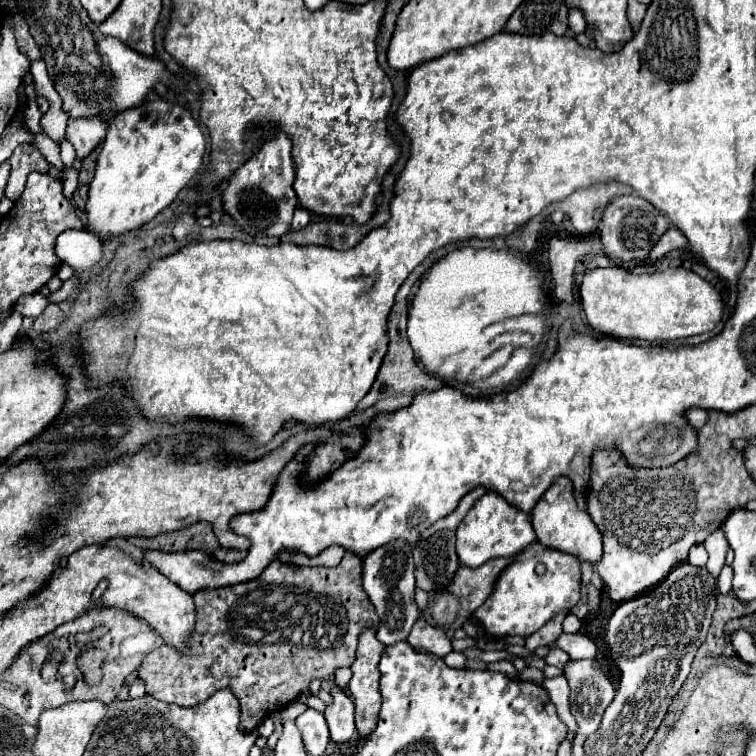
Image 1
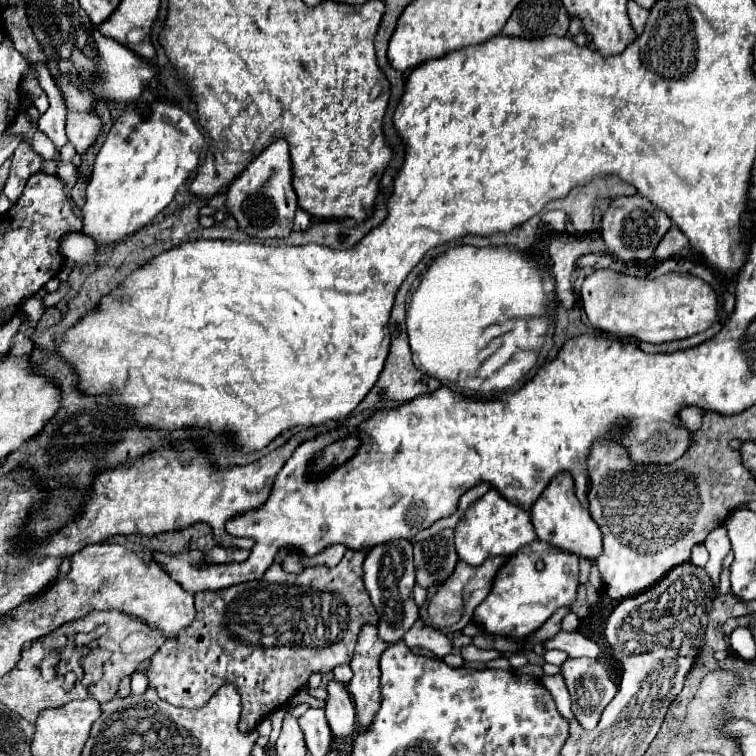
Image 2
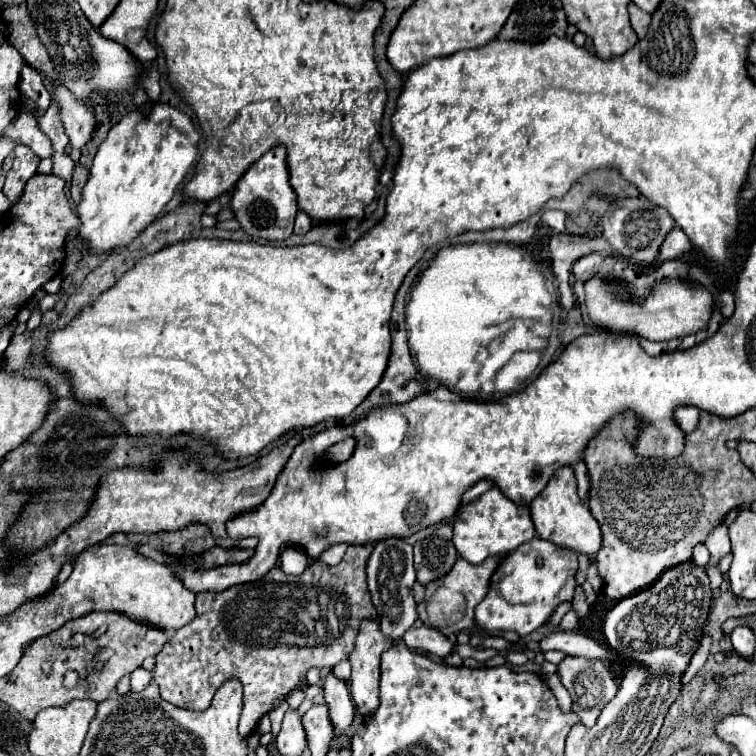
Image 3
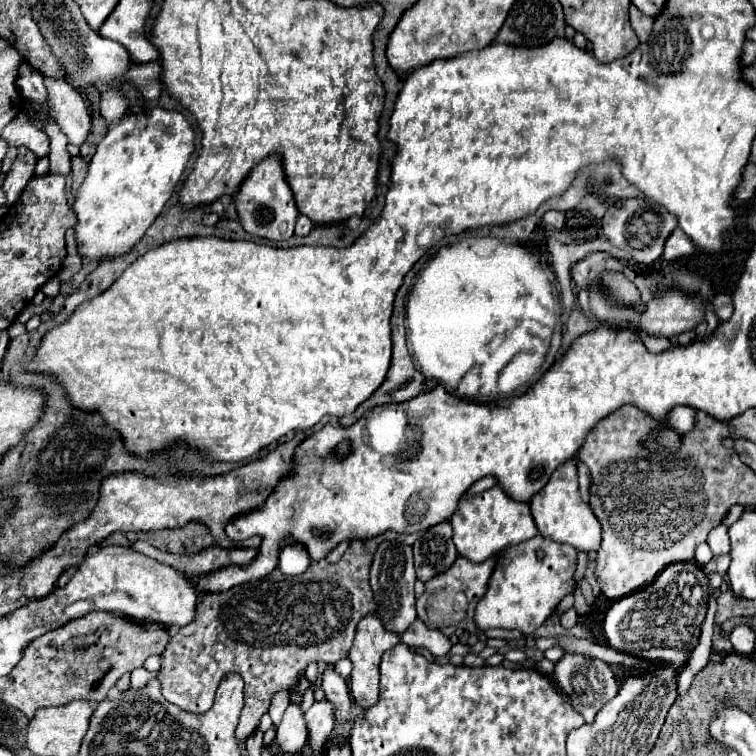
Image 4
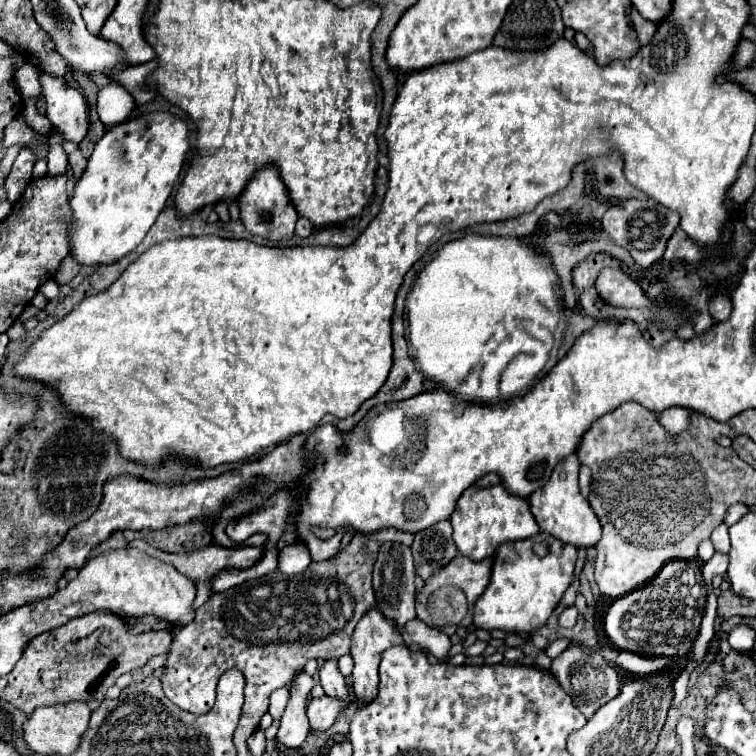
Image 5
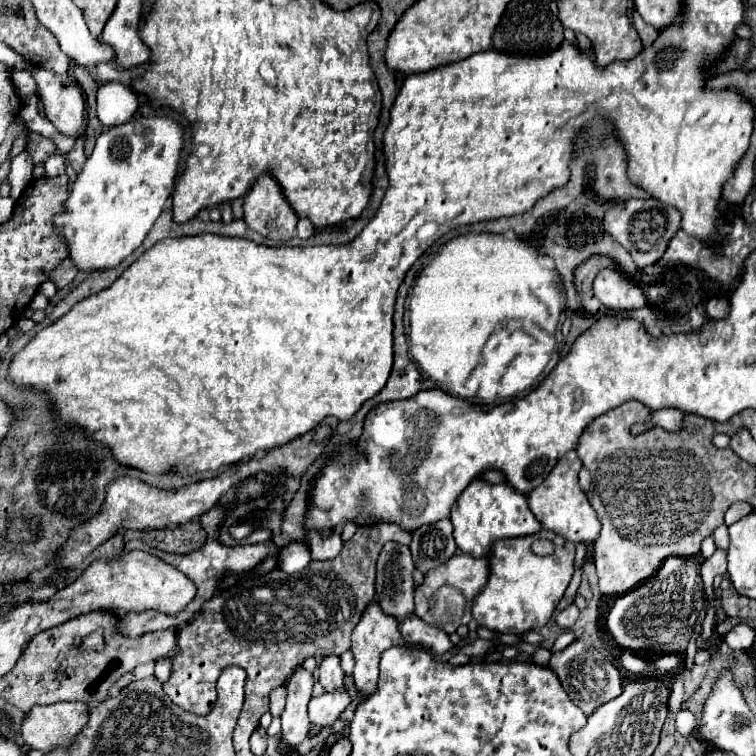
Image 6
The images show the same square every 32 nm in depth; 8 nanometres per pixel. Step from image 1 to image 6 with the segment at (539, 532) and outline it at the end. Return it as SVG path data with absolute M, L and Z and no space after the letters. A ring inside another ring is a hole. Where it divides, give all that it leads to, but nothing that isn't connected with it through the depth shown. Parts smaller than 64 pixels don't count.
M568 452L552 470L552 474L534 488L528 494L528 506L536 520L542 524L542 528L556 532L558 536L564 536L564 540L574 542L574 544L594 544L596 536L600 536L600 522L596 518L594 508L590 506L586 494L578 486L578 472L582 468L580 458L576 452Z

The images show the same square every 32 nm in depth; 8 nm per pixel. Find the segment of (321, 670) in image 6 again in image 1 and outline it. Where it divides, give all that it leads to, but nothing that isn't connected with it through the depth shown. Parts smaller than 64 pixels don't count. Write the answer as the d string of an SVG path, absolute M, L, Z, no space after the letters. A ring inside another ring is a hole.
M332 688L332 698L334 704L326 708L326 722L330 728L330 738L336 744L350 744L356 736L356 726L354 726L354 704L348 698L348 694L340 688Z

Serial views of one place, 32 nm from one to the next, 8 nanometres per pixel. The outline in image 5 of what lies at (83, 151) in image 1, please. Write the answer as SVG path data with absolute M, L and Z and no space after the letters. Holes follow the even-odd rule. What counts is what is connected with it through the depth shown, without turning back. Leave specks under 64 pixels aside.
M40 72L40 80L50 122L66 136L66 140L80 144L90 128L86 100L80 88L68 76Z

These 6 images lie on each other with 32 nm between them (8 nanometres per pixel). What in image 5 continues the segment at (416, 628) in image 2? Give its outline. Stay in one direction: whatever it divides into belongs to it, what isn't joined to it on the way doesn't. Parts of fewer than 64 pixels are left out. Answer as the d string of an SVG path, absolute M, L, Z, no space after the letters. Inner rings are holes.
M414 618L412 622L406 624L402 638L404 638L404 644L428 650L436 658L444 658L448 654L448 650L452 648L452 642L444 632L440 632L438 628L426 626L418 618Z

